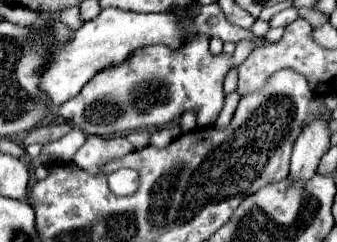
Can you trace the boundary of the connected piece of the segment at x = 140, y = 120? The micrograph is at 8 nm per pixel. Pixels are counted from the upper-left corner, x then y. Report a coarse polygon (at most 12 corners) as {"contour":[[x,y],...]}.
{"contour":[[204,34],[142,46],[100,70],[58,116],[86,134],[198,128],[222,80],[266,38],[212,54]]}

